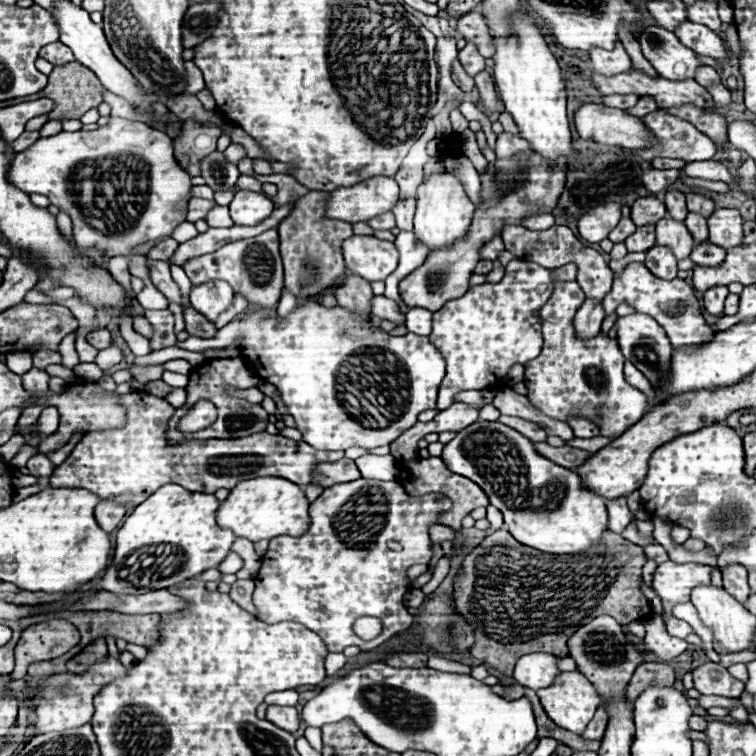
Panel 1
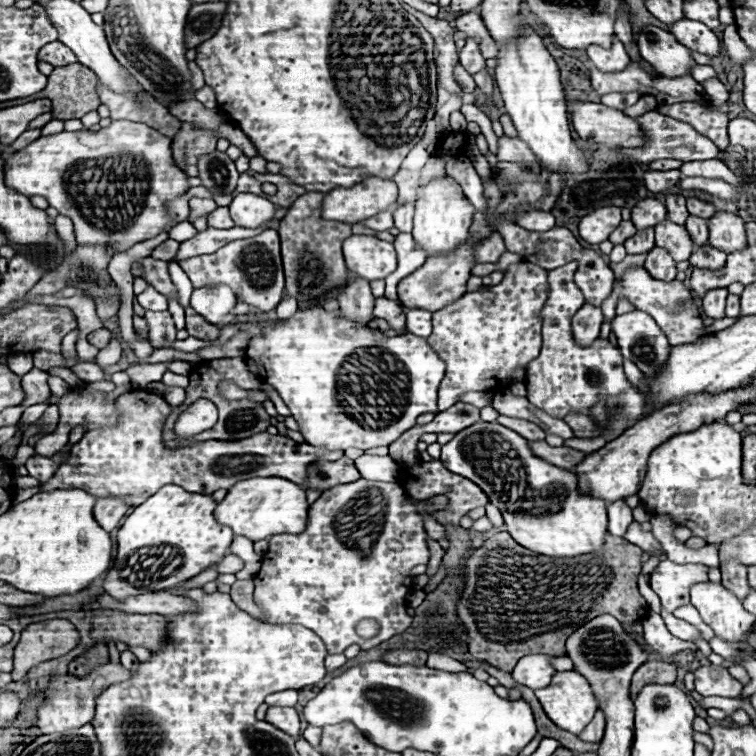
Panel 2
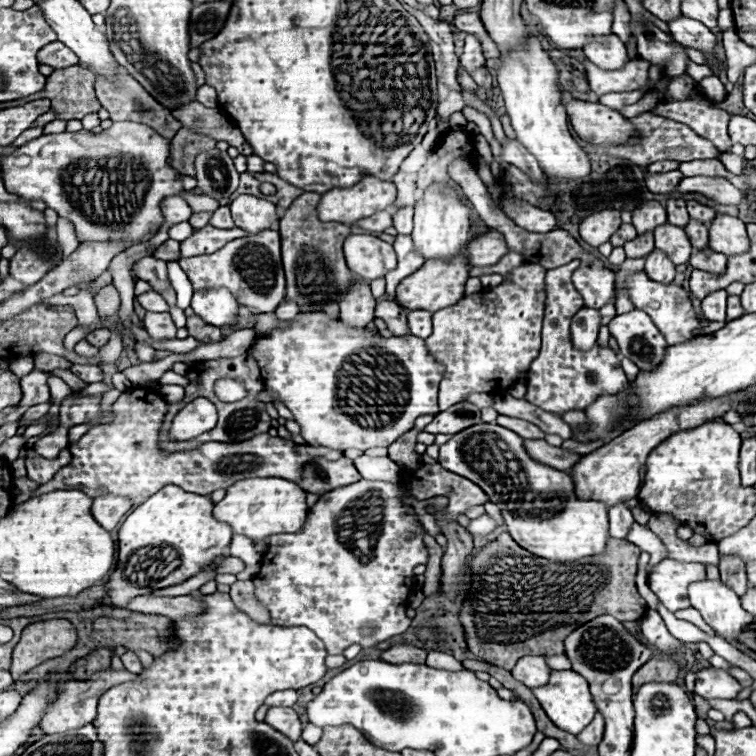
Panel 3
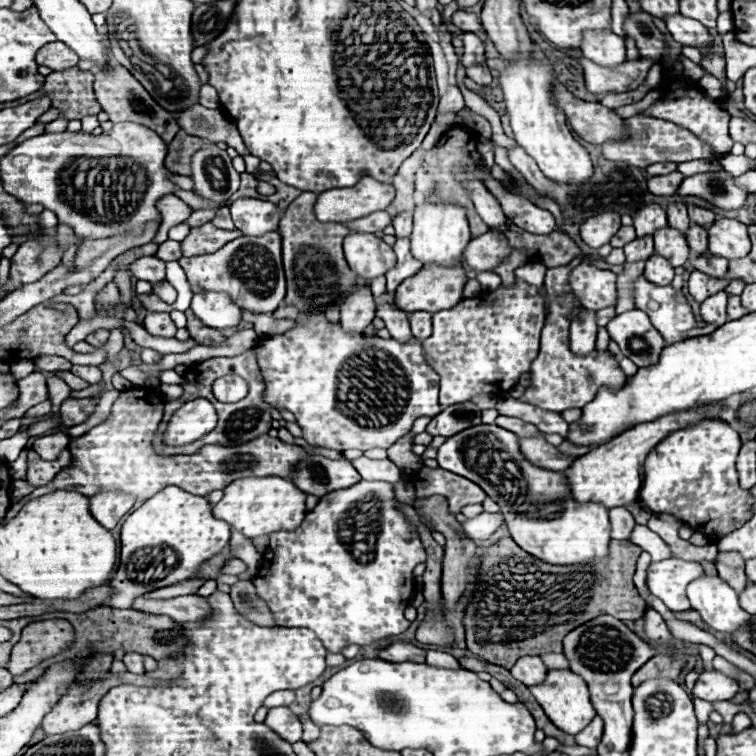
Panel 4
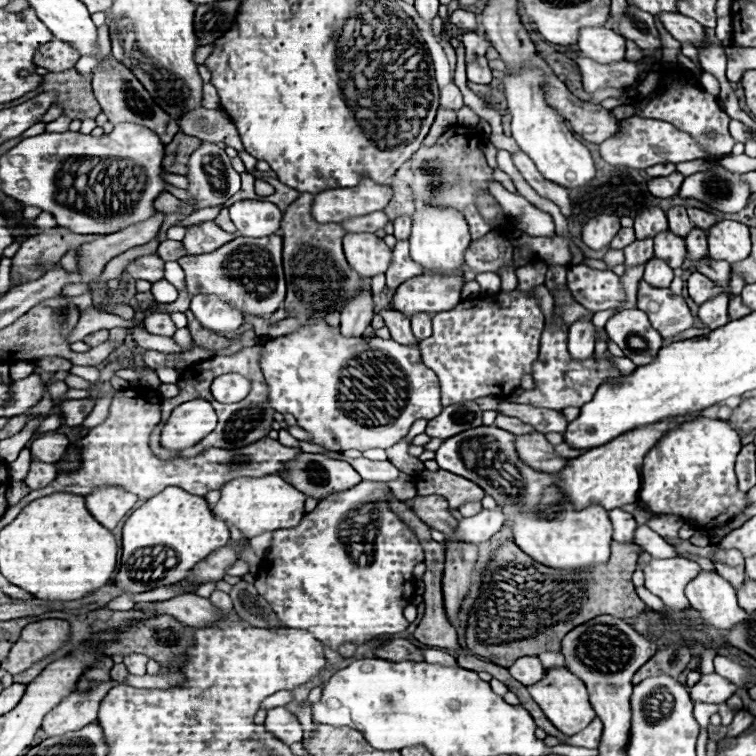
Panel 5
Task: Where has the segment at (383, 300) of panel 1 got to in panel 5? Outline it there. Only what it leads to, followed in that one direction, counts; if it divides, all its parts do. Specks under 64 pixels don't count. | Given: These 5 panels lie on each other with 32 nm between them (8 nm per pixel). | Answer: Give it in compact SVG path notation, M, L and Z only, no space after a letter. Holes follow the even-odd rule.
M384 308L380 312L380 316L384 318L384 322L392 334L392 340L396 340L398 344L404 344L404 346L418 344L418 340L412 336L412 330L410 330L410 318L406 318L404 314L394 312L390 308Z

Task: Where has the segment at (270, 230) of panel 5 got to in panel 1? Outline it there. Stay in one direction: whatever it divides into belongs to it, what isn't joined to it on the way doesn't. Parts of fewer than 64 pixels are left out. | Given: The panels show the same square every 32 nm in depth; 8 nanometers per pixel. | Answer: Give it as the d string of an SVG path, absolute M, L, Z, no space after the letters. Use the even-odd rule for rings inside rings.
M236 192L234 200L230 202L230 216L234 224L240 226L256 226L262 220L266 220L274 212L272 200L268 200L264 194L258 192Z

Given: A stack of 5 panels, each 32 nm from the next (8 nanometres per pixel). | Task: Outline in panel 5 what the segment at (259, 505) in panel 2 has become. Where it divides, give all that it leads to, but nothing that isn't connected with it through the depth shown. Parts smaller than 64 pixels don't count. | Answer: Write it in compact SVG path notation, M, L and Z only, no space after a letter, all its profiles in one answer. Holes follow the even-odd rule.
M278 474L260 478L236 478L220 488L220 500L216 502L212 512L218 518L234 524L244 534L244 538L254 538L268 530L274 532L280 528L296 526L304 516L304 500L306 496L302 496L302 492L292 488L292 484L288 484Z

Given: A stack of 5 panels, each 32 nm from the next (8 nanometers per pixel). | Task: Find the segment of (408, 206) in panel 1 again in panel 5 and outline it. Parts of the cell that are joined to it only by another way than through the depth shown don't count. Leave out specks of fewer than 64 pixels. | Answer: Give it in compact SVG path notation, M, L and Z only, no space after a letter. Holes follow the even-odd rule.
M400 216L394 220L394 236L396 240L408 240L410 238L410 228L412 228L412 218L410 216Z

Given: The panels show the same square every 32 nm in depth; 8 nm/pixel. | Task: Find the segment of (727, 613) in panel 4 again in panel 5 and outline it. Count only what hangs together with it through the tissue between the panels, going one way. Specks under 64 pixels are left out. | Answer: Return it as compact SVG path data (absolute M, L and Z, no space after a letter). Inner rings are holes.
M700 570L700 576L688 582L686 598L702 614L702 620L718 630L730 630L748 618L736 602L736 590L718 572Z

